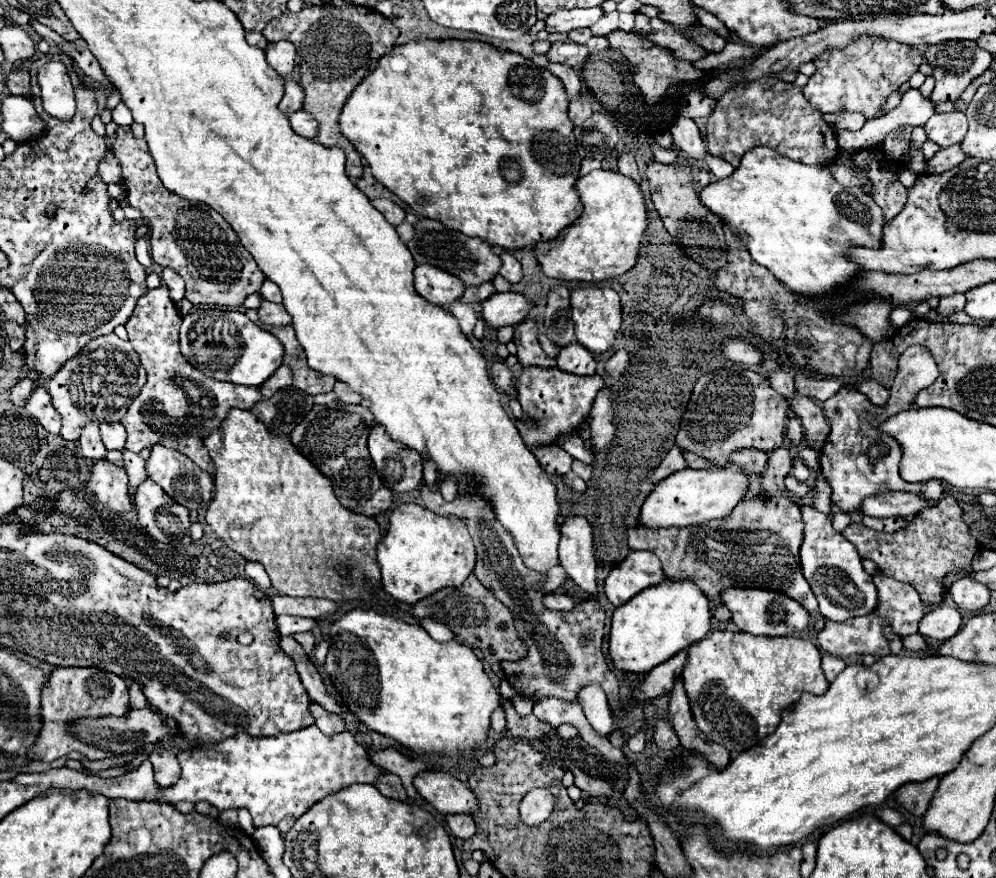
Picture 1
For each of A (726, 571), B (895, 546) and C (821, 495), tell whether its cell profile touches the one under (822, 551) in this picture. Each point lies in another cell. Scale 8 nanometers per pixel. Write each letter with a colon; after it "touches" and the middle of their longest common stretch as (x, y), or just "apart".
A: touches (800, 561)
B: touches (851, 543)
C: touches (819, 511)

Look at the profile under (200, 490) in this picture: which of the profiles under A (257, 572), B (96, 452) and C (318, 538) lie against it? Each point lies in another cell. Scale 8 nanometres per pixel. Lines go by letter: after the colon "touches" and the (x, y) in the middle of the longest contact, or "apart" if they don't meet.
A: apart
B: apart
C: touches (212, 493)

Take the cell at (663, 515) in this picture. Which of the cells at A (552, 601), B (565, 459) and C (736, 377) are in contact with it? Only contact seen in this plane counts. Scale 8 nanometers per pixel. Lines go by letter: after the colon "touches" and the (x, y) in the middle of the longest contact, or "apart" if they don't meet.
A: apart
B: apart
C: touches (721, 466)

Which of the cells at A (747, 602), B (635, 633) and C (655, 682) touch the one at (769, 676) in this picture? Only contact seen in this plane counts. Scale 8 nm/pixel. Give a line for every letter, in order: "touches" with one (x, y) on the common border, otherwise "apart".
A: touches (764, 635)
B: touches (697, 641)
C: touches (684, 663)

